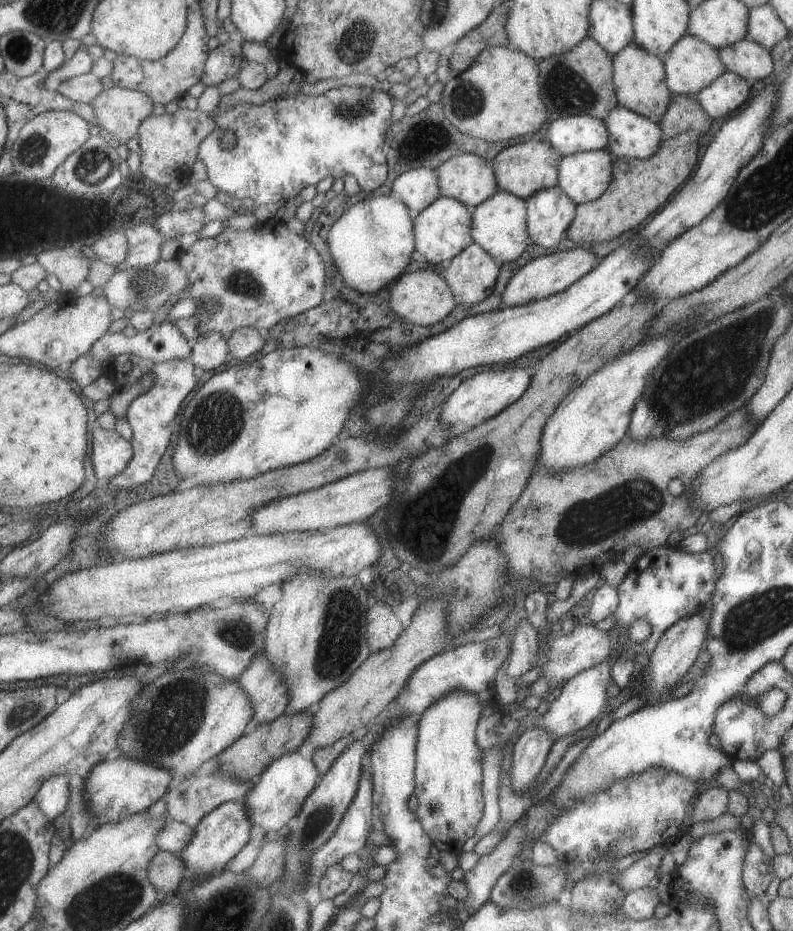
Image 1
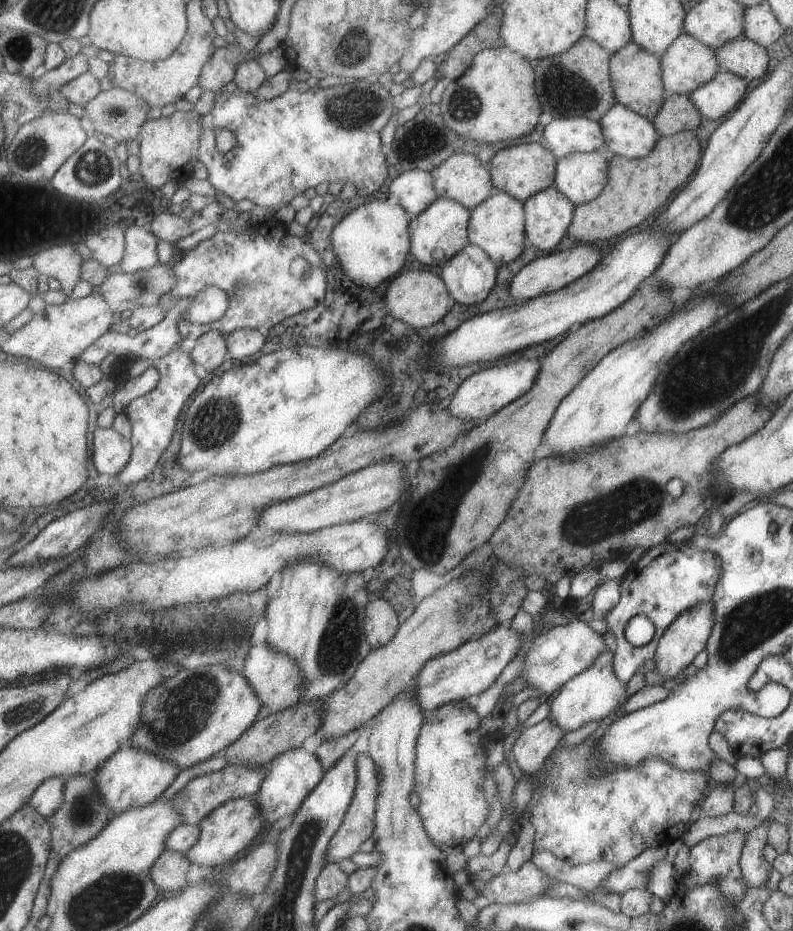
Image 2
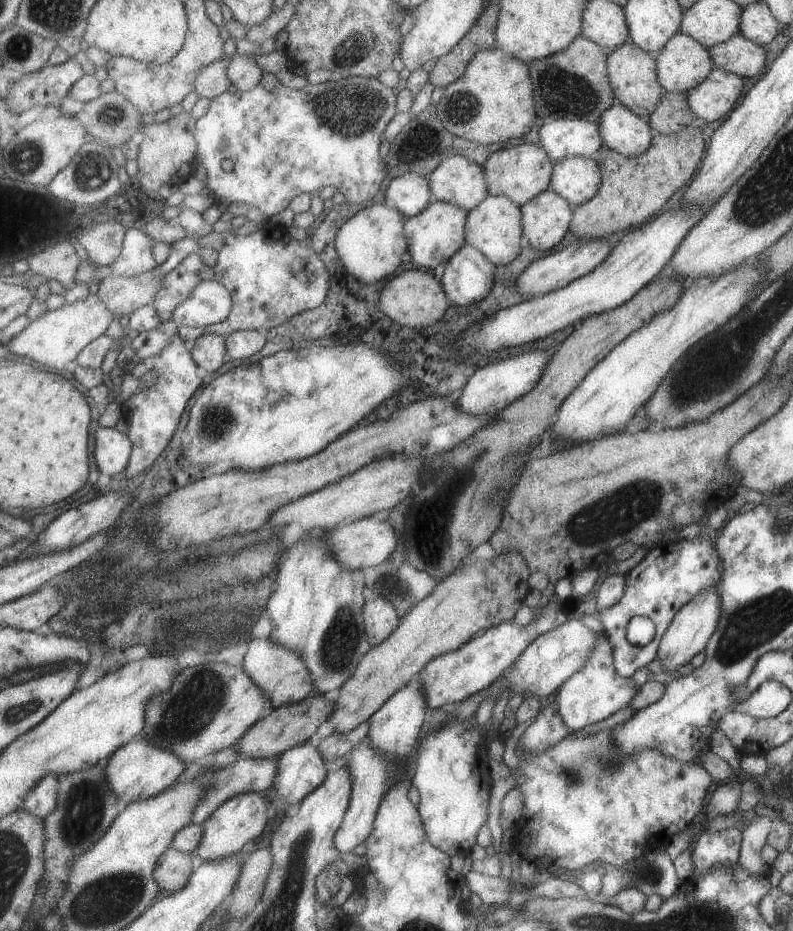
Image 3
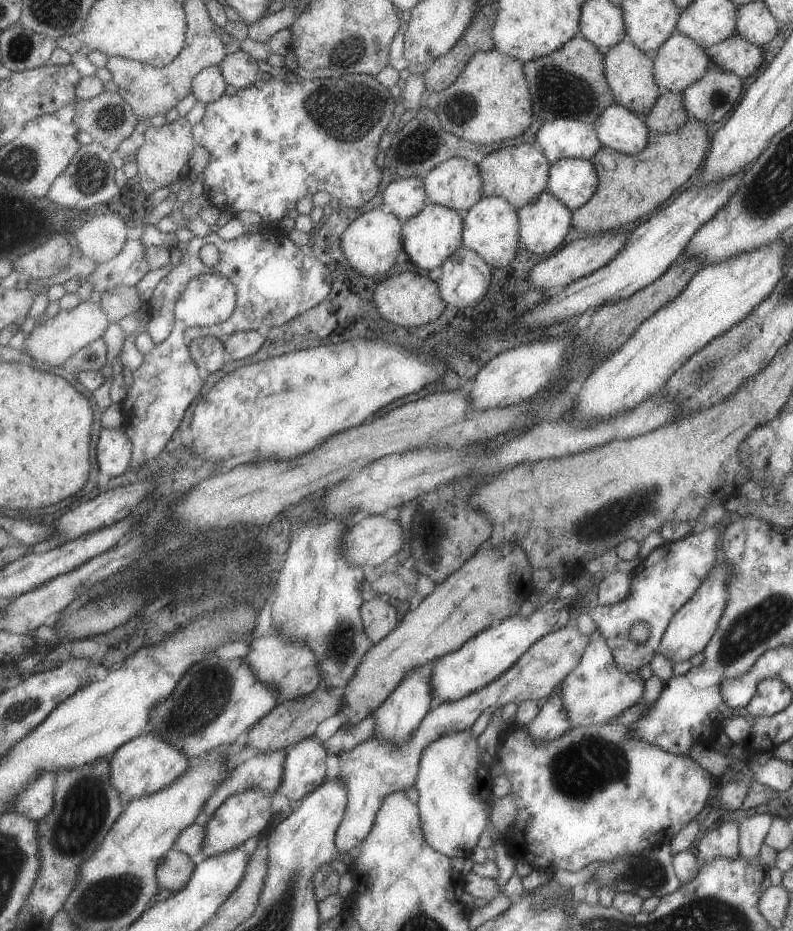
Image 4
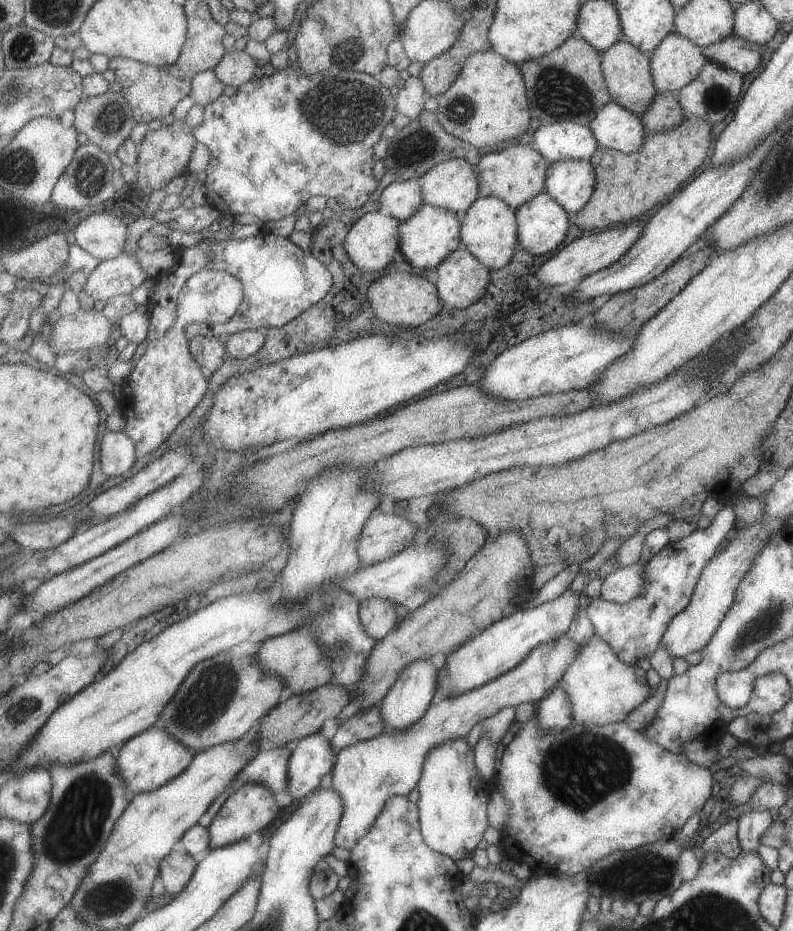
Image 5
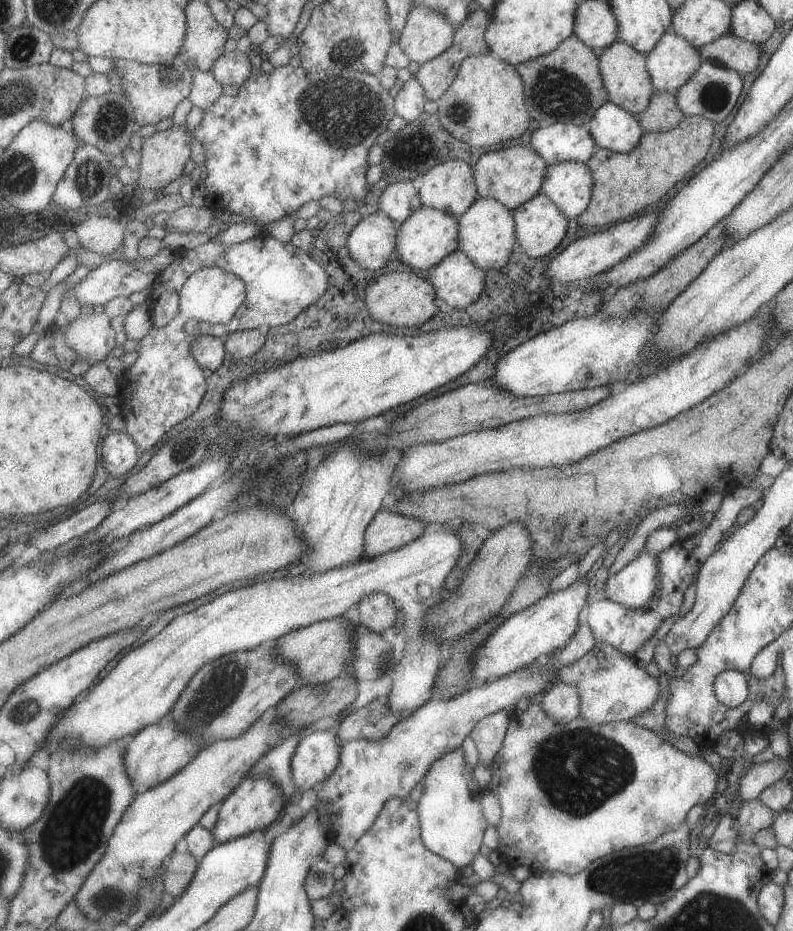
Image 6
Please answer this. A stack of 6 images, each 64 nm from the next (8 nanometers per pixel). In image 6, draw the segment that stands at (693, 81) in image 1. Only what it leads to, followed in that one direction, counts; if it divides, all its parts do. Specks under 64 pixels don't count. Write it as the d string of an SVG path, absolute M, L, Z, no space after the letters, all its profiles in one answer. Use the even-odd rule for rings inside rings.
M667 31L644 55L652 88L674 94L701 66L698 50L678 34Z

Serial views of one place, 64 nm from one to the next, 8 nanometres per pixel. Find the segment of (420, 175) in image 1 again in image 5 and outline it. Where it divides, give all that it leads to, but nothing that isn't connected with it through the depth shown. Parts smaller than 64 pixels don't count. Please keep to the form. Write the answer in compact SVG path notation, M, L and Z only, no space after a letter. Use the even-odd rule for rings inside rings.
M415 179L403 182L395 182L385 188L381 199L383 214L398 218L405 222L415 216L424 205L422 186Z

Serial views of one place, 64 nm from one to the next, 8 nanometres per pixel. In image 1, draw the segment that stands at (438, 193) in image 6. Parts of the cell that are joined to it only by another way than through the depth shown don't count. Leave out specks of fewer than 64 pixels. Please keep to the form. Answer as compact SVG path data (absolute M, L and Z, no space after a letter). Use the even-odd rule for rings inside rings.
M475 153L454 156L437 172L442 196L456 198L472 209L501 189L491 162Z

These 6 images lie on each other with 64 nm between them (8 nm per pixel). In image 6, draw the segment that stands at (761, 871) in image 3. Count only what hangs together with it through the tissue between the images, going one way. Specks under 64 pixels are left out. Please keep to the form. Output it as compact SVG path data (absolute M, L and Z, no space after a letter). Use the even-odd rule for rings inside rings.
M756 798L742 803L742 807L736 816L738 838L753 843L752 838L756 832L759 832L762 828L772 826L775 814L766 806L763 806Z

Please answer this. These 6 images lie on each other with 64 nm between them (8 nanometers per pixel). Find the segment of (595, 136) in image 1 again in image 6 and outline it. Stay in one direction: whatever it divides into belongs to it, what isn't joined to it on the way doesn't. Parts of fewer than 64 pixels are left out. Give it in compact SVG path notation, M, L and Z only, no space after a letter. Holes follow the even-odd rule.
M557 123L549 128L539 128L529 144L549 165L563 161L587 163L597 147L585 126L573 123Z

